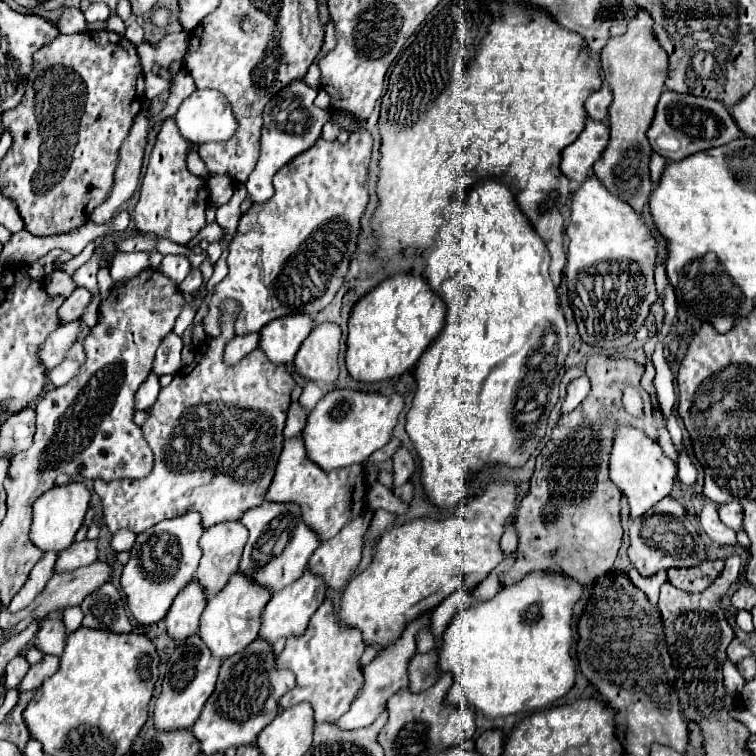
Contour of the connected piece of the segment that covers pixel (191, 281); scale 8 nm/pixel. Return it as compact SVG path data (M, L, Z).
M192 268L190 274L180 282L178 288L180 288L184 294L194 294L200 286L202 286L202 272L200 272L198 268Z

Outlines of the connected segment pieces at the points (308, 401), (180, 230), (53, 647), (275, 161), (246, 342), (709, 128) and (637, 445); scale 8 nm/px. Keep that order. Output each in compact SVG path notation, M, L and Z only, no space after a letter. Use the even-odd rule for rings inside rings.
M308 382L308 384L304 386L302 396L300 396L300 404L302 404L302 408L304 408L306 412L310 412L310 410L318 404L318 400L320 400L322 396L324 396L322 388L320 388L318 384L314 384L314 382Z
M168 118L156 136L154 150L148 158L146 174L142 178L140 200L134 208L136 230L152 232L162 238L170 238L178 244L186 244L200 232L200 228L204 228L204 210L208 204L206 180L188 172L186 154L190 148L192 144L182 138L178 126L174 124L174 118Z
M46 618L38 632L36 632L36 640L34 646L42 652L42 654L52 654L52 656L60 656L64 650L64 638L66 638L66 630L60 618Z
M298 80L292 86L288 86L286 90L282 90L278 96L274 96L274 100L270 100L270 104L266 104L260 160L258 160L254 172L250 174L248 182L246 182L248 198L254 204L264 204L266 200L270 200L272 198L272 178L274 178L274 174L284 164L288 164L292 158L296 158L298 154L312 148L316 144L316 140L320 138L322 126L330 120L330 112L314 106L316 94L318 94L316 88L310 88L302 80Z
M256 332L250 336L236 336L224 348L224 362L238 364L244 356L248 356L256 348L258 348L258 334Z
M670 90L662 92L658 106L656 106L656 116L646 132L652 150L658 152L660 156L664 156L666 160L672 160L672 162L684 160L686 156L700 152L700 150L706 150L706 148L712 148L712 146L722 146L730 140L740 138L740 134L742 132L734 124L734 118L728 114L724 104L718 104L716 100L708 100L708 98L696 98L690 94L670 92ZM660 136L674 136L678 140L678 148L668 152L666 148L658 146Z
M616 424L614 426L614 440L612 440L612 452L610 452L610 480L618 484L620 492L628 498L630 516L642 516L650 506L654 506L658 500L670 494L674 482L676 482L678 468L672 460L668 460L660 446L648 438L642 430L634 426Z

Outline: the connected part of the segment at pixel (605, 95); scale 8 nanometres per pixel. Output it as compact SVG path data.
M606 84L600 90L596 90L594 94L590 94L590 98L586 100L588 116L598 122L606 122L608 106L610 106L610 88L606 88Z

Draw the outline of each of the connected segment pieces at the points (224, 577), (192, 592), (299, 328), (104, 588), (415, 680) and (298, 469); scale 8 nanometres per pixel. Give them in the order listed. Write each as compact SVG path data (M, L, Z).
M226 522L226 524L218 524L204 530L200 538L202 560L194 574L194 580L202 586L202 590L206 592L206 598L212 598L214 594L218 594L228 584L230 576L238 572L238 564L240 564L240 556L242 556L246 540L248 540L248 532L240 522Z
M190 582L174 600L164 622L168 634L178 644L198 632L198 622L200 622L200 614L204 612L204 606L206 600L202 600L202 592L198 592L198 584L194 582Z
M306 314L278 318L260 332L260 348L274 364L288 364L294 360L300 344L312 332L314 322Z
M110 582L102 584L90 596L86 596L80 608L84 612L82 626L86 628L110 630L120 634L126 634L132 630L128 614L126 614L126 602L122 594Z
M432 651L427 654L414 654L408 664L410 676L410 692L422 692L432 686L437 680L432 680L431 673L435 673L437 654Z
M292 438L292 440L284 440L284 448L276 466L276 476L266 492L266 500L268 502L296 502L302 508L304 522L324 542L334 538L348 522L352 522L356 498L358 498L360 510L364 508L366 490L368 490L368 482L366 482L366 472L362 464L352 464L330 474L322 472L322 468L312 464L312 460L306 456L302 438Z

